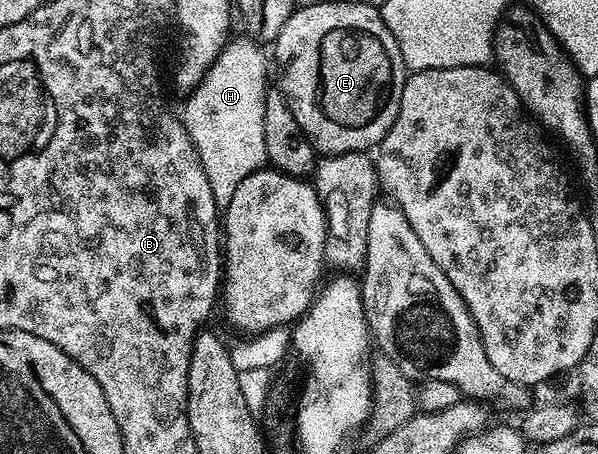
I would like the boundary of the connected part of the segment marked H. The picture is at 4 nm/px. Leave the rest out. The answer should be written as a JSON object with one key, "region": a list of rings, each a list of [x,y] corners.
{"region":[[[240,34],[236,40],[228,39],[203,81],[191,89],[187,105],[181,111],[183,125],[201,158],[205,178],[209,178],[215,203],[220,206],[227,205],[229,198],[233,198],[233,190],[241,186],[246,176],[267,164],[265,98],[269,56],[259,48],[262,47],[246,34]]]}

